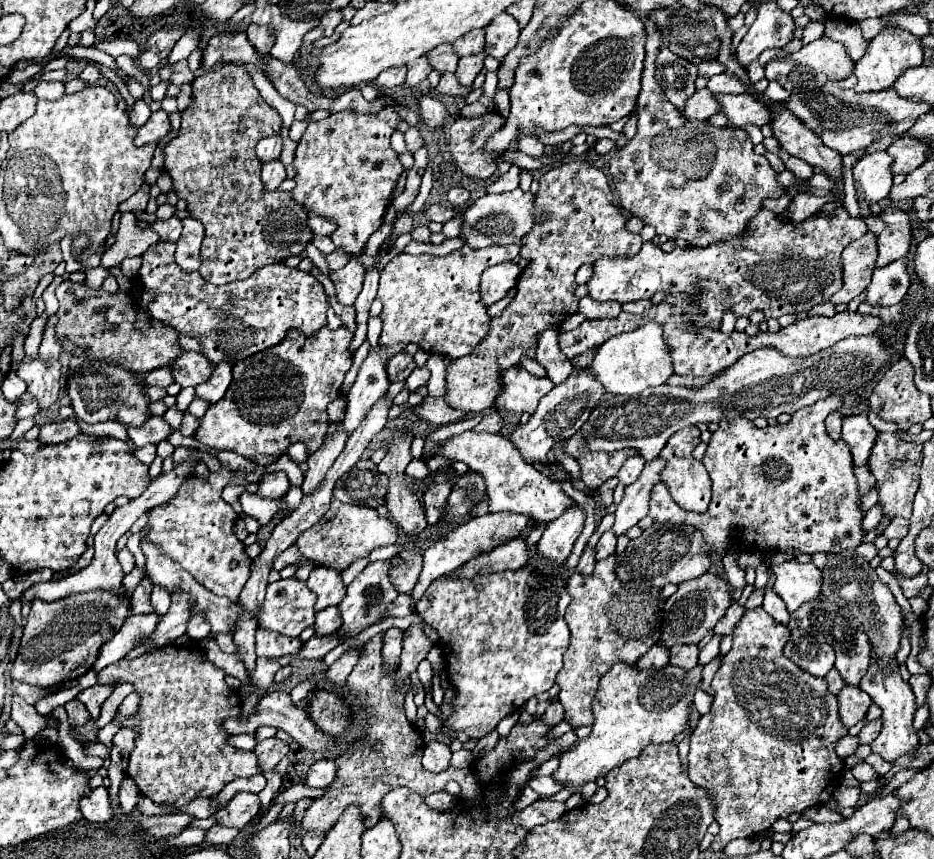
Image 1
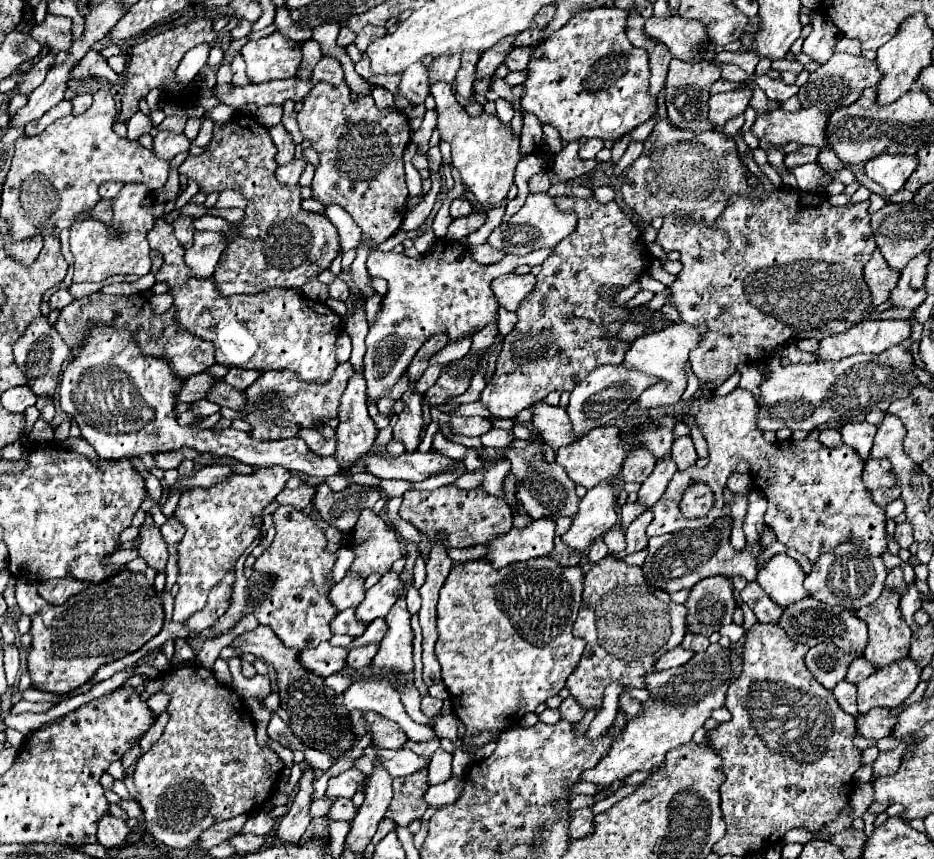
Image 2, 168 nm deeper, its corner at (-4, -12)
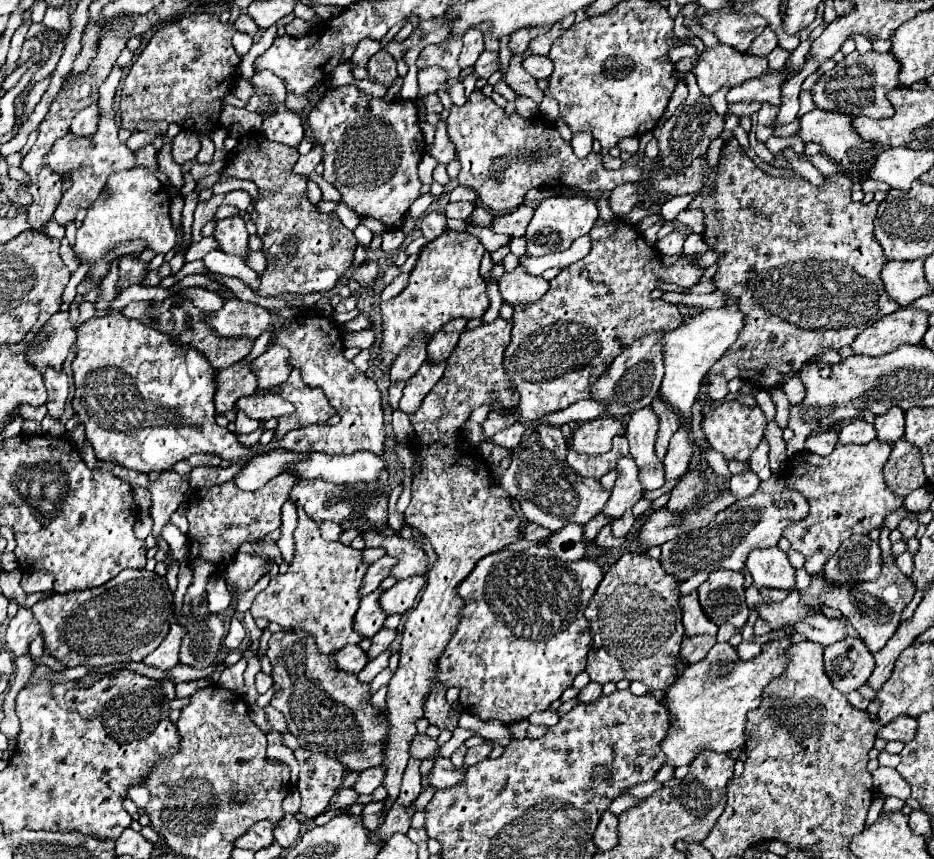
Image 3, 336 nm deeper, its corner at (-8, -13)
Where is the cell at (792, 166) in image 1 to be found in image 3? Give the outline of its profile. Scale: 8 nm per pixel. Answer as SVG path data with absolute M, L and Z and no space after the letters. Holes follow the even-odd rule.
M774 70L766 78L748 80L742 86L730 88L726 94L728 104L736 102L768 102L774 106L780 106L780 86L786 80L786 70Z

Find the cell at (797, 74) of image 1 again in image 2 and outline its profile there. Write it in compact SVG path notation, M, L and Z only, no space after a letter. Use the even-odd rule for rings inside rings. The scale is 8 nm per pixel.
M834 53L832 59L818 67L818 71L810 73L808 83L800 87L798 97L802 101L802 107L820 107L820 111L836 111L836 107L852 105L866 87L876 87L880 83L880 71L876 67L876 61L854 57L850 53Z

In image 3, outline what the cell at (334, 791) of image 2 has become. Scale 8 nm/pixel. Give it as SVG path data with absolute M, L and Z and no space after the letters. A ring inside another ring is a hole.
M380 766L366 768L364 772L360 772L360 776L354 782L352 790L356 794L372 794L382 784L382 778L384 778L384 768L380 768Z

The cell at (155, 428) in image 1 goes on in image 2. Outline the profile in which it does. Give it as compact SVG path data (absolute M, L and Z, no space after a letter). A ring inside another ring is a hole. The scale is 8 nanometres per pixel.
M188 447L180 449L180 451L170 451L170 453L160 453L160 455L154 455L156 457L156 465L160 469L176 469L184 459L196 459L200 453L198 451L190 451Z

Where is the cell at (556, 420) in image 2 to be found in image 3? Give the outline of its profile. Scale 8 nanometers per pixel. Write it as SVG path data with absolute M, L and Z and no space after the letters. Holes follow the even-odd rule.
M602 416L590 422L582 422L568 438L568 450L578 454L604 454L612 446L616 434L624 434L624 424L616 418Z

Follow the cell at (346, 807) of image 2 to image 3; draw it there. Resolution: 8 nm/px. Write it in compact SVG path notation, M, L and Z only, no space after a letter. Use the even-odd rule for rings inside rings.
M368 802L364 806L364 810L362 810L362 824L368 830L376 830L384 822L384 816L380 816L380 808L382 808L382 802Z

